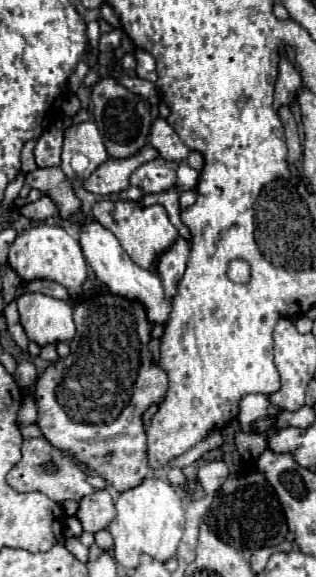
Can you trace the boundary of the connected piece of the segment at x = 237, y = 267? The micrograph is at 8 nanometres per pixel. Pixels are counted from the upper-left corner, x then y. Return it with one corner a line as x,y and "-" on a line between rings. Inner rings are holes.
232,261
228,267
228,277
236,283
236,277
242,277
242,281
246,281
246,277
250,277
250,265
246,261

